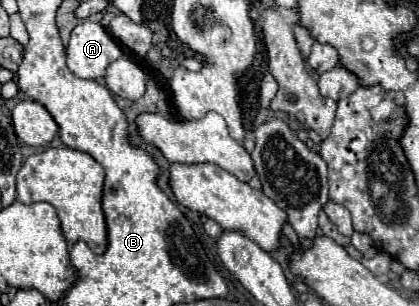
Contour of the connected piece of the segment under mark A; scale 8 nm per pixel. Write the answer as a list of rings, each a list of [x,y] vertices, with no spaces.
[[[82,20],[70,32],[66,54],[72,74],[86,80],[100,80],[106,74],[106,66],[122,56],[122,48],[100,22]]]

